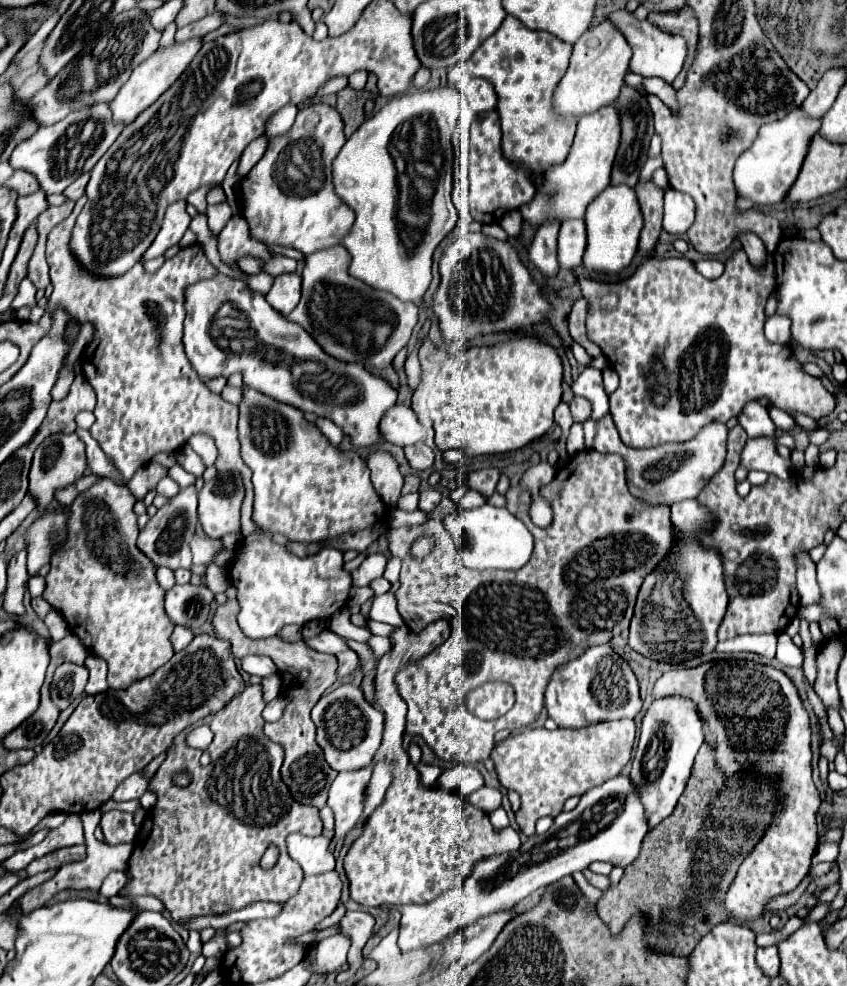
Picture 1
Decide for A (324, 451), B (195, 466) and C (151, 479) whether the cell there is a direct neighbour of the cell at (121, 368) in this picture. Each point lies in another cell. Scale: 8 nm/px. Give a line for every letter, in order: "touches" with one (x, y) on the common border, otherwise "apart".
A: touches (248, 467)
B: touches (180, 448)
C: touches (137, 470)

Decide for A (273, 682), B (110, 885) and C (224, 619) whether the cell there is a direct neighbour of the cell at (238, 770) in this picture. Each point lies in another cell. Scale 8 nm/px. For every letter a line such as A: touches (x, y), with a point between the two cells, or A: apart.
A: touches (262, 694)
B: touches (127, 880)
C: touches (280, 768)

